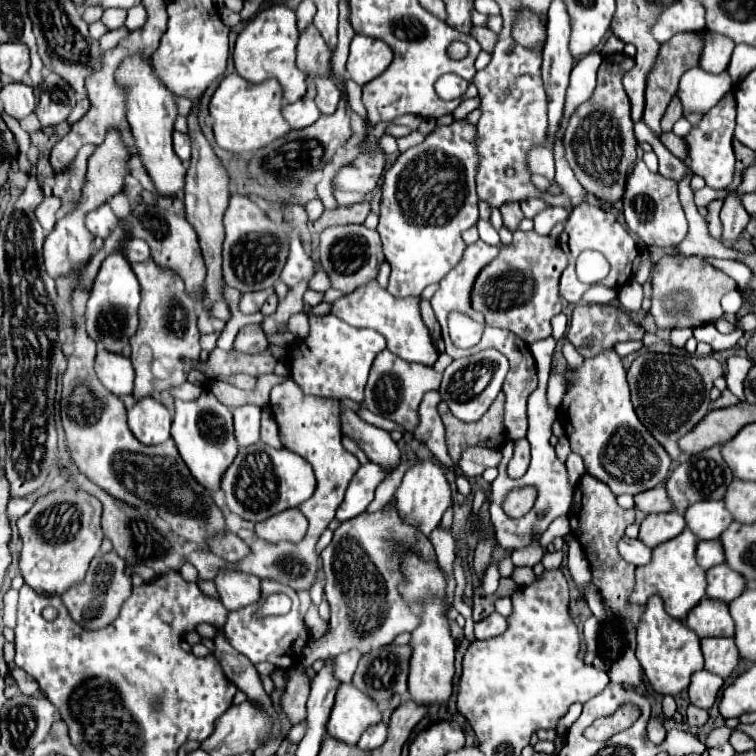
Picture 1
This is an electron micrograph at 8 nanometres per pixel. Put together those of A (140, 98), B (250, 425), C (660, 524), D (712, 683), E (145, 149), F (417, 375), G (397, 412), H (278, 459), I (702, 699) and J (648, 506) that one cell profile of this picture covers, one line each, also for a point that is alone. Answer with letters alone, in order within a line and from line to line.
A E
B
C
D I
F G
H
J

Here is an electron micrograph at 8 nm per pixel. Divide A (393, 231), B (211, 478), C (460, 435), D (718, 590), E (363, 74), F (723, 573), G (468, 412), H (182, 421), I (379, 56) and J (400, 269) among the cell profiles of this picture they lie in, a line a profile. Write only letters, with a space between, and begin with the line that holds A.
A J
B H
C
D F
E I
G

